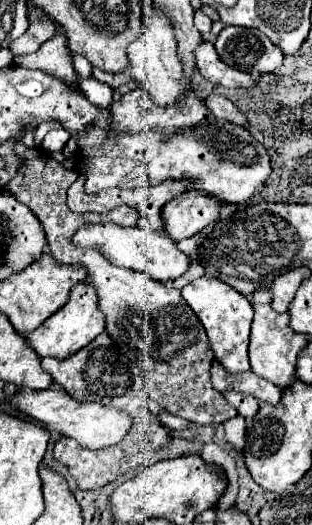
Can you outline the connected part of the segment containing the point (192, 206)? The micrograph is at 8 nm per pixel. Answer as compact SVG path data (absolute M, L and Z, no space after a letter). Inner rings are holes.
M191 191L183 197L169 201L163 209L165 231L171 235L173 241L183 237L193 237L195 233L203 231L207 225L219 219L219 209L223 201L215 195Z

